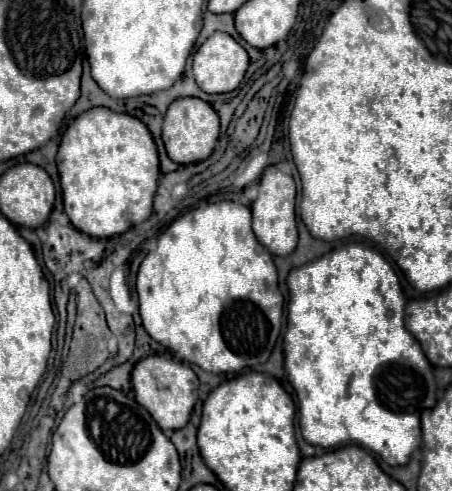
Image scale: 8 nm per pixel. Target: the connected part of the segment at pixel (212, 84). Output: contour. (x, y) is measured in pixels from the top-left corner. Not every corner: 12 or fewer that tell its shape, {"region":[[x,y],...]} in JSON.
{"region":[[216,32],[196,50],[192,72],[204,92],[238,88],[248,52]]}

